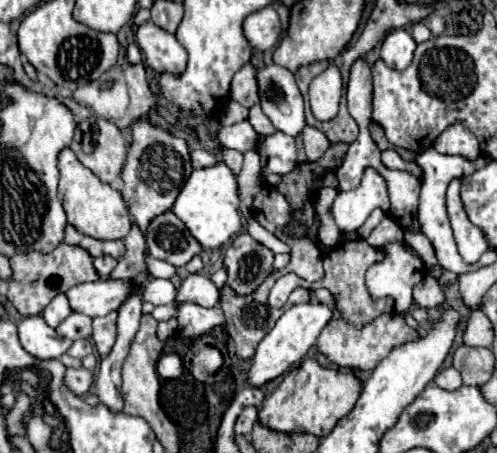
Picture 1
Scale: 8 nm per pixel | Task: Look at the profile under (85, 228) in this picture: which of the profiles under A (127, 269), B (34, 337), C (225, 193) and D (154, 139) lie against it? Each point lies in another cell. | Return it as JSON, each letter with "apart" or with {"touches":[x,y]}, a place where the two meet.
{"A":{"touches":[128,231]},"B":"apart","C":"apart","D":{"touches":[126,206]}}

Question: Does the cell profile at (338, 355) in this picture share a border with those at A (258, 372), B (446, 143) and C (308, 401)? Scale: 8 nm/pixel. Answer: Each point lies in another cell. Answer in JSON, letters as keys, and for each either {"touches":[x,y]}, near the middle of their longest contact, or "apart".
{"A":{"touches":[323,328]},"B":"apart","C":{"touches":[346,369]}}

